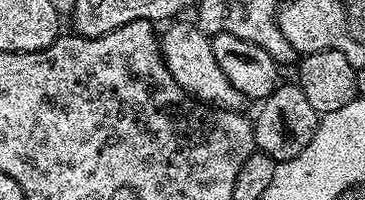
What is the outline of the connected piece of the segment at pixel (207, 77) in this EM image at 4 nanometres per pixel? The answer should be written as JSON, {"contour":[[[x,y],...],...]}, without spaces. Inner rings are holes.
{"contour":[[[174,22],[172,25],[169,25],[169,26],[174,25],[174,27],[167,28],[165,31],[165,35],[163,31],[163,34],[160,36],[159,39],[159,42],[161,44],[161,56],[163,56],[163,58],[165,59],[165,64],[167,65],[167,69],[171,73],[171,77],[175,77],[175,81],[177,82],[177,84],[180,85],[181,88],[184,89],[187,94],[192,95],[194,99],[200,102],[210,104],[214,107],[222,108],[226,111],[241,111],[243,107],[243,105],[241,105],[241,103],[243,104],[243,97],[239,93],[239,89],[235,89],[235,85],[231,85],[231,81],[227,81],[227,73],[223,73],[223,69],[219,69],[219,65],[215,61],[215,53],[213,52],[213,45],[210,36],[206,35],[205,32],[202,31],[200,27],[194,25],[192,22],[189,22],[190,24],[189,23],[176,24],[176,23],[177,22]]]}

